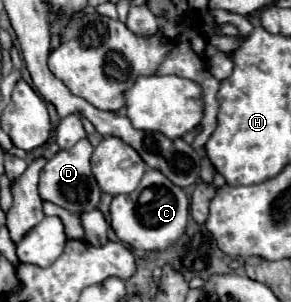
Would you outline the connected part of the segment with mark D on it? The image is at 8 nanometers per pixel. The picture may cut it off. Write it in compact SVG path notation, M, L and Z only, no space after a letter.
M85 138L85 140L79 140L69 150L59 150L51 160L47 160L41 170L41 176L39 176L41 198L49 200L69 212L85 212L85 210L97 208L101 190L97 186L97 180L91 174L91 164L89 164L91 154L93 154L93 146Z

